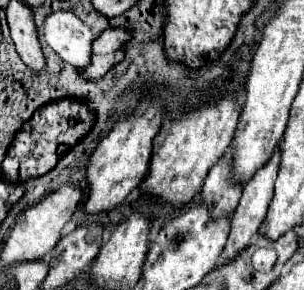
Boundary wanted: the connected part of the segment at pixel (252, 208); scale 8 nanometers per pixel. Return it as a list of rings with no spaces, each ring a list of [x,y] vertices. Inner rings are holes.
[[[275,149],[275,155],[267,161],[267,165],[261,167],[249,183],[245,183],[243,197],[231,217],[229,239],[225,251],[221,253],[221,259],[217,261],[217,267],[221,263],[229,263],[229,259],[233,259],[237,251],[249,247],[249,243],[257,235],[265,219],[269,201],[273,197],[273,183],[277,177],[277,169],[279,169],[279,149]]]

